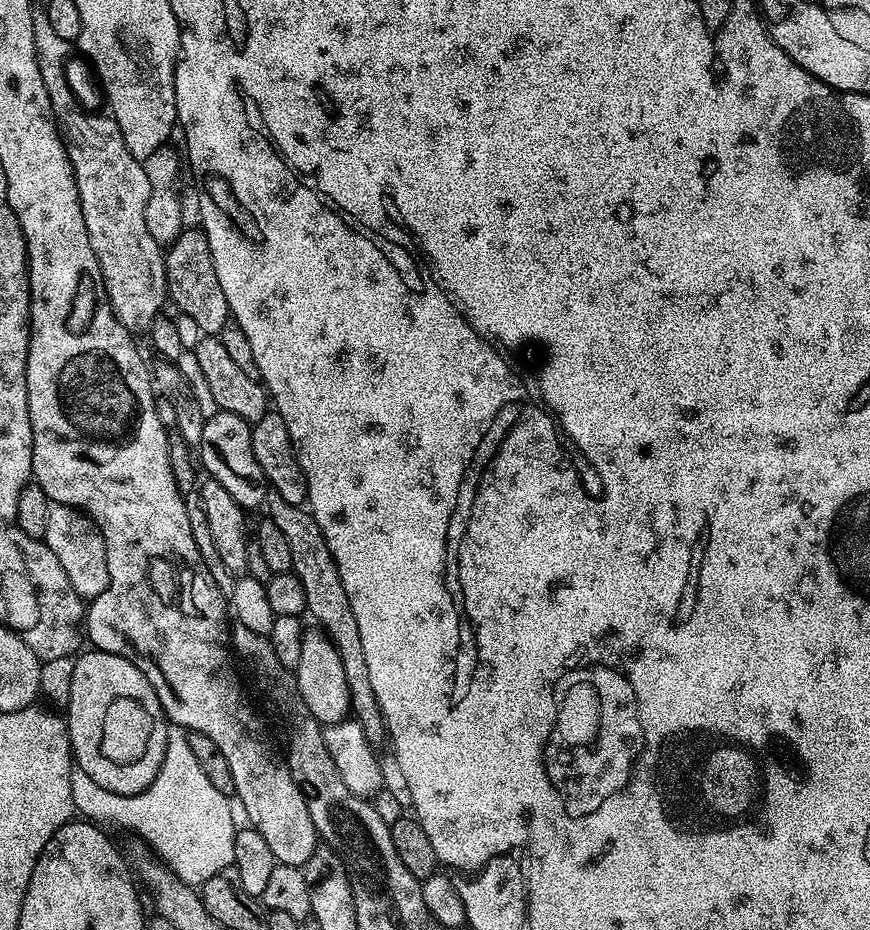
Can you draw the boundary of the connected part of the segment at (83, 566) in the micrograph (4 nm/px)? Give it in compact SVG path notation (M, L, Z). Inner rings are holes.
M50 503L50 515L43 541L50 546L50 550L54 550L58 562L62 562L62 570L66 570L70 586L74 586L81 600L91 602L98 594L102 594L102 590L106 590L110 574L106 566L104 539L91 516L68 504Z

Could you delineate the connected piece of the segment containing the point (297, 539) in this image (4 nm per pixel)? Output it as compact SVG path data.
M269 491L266 497L267 508L267 519L275 522L278 530L286 534L286 542L290 542L292 572L301 580L305 590L307 615L312 615L321 624L317 625L338 650L338 658L342 660L342 671L346 674L346 686L352 699L351 715L360 723L362 730L366 730L368 741L373 746L380 746L386 740L384 715L378 706L378 698L374 698L374 686L370 686L370 669L366 666L362 638L358 635L358 621L354 619L354 610L350 610L350 598L346 598L346 590L342 590L342 578L338 578L338 566L326 546L326 538L307 507L286 502L286 498Z

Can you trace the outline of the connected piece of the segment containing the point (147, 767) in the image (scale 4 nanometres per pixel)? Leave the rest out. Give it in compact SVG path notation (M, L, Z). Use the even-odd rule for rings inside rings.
M84 650L75 659L66 707L75 767L114 794L133 796L146 790L164 761L170 723L148 677L118 654Z

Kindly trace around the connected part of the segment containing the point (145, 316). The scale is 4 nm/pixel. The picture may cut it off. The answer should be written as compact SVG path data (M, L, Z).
M33 11L32 21L38 74L42 74L42 86L46 86L46 94L50 98L52 117L56 119L60 139L64 141L64 149L70 158L86 234L98 258L108 301L124 328L133 334L147 333L154 318L161 315L163 308L160 307L166 304L168 295L162 246L150 238L150 230L146 230L150 202L147 167L136 160L130 150L126 150L122 130L111 115L87 112L76 101L72 84L68 81L70 41L61 38L50 27L47 11Z

